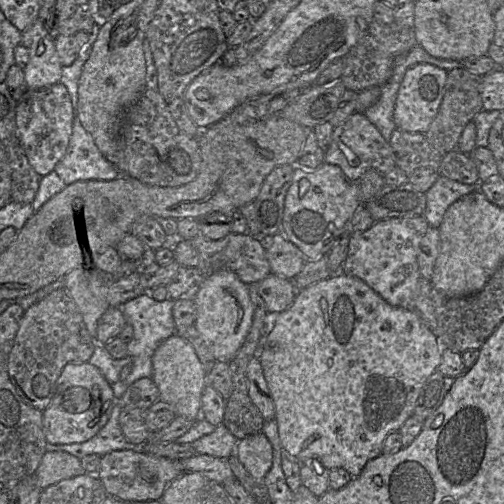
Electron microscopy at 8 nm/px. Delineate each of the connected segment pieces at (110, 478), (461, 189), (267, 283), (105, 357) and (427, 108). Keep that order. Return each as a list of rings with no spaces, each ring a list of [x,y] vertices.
[[[142,448],[109,452],[101,456],[97,477],[108,496],[126,502],[159,500],[167,486],[183,473],[180,460],[151,455]]]
[[[440,175],[426,193],[424,218],[430,227],[439,228],[447,209],[460,198],[479,189],[478,185],[463,184]]]
[[[273,273],[260,281],[257,286],[268,312],[281,313],[287,310],[298,293],[293,281]]]
[[[143,292],[138,297],[128,300],[120,306],[126,323],[133,328],[133,337],[126,344],[126,356],[114,359],[106,351],[104,345],[96,344],[89,363],[97,367],[113,389],[116,401],[119,401],[126,389],[136,380],[143,377],[152,378],[152,358],[157,347],[170,336],[176,333],[172,316],[174,300],[167,298],[157,301],[149,292]]]
[[[428,63],[416,64],[407,69],[400,83],[393,111],[396,129],[426,134],[442,102],[447,75],[448,71]]]

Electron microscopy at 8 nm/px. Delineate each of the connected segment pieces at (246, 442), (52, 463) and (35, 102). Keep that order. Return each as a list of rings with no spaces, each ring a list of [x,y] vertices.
[[[262,432],[239,440],[236,456],[256,481],[264,481],[272,467],[272,444]]]
[[[47,451],[43,454],[34,475],[41,489],[63,479],[87,473],[80,459],[62,451]]]
[[[55,83],[38,90],[22,94],[15,106],[16,137],[34,177],[51,172],[54,165],[63,157],[73,130],[74,107],[67,88]]]

